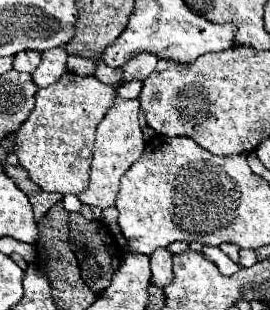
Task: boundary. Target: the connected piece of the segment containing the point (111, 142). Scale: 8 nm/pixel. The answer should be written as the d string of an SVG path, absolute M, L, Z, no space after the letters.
M117 96L107 116L97 126L91 180L89 180L87 190L79 194L79 200L83 204L97 206L101 210L115 206L115 196L119 192L121 176L133 166L133 162L139 160L139 156L143 154L143 148L145 148L145 140L143 140L141 126L139 126L139 100L123 100Z

